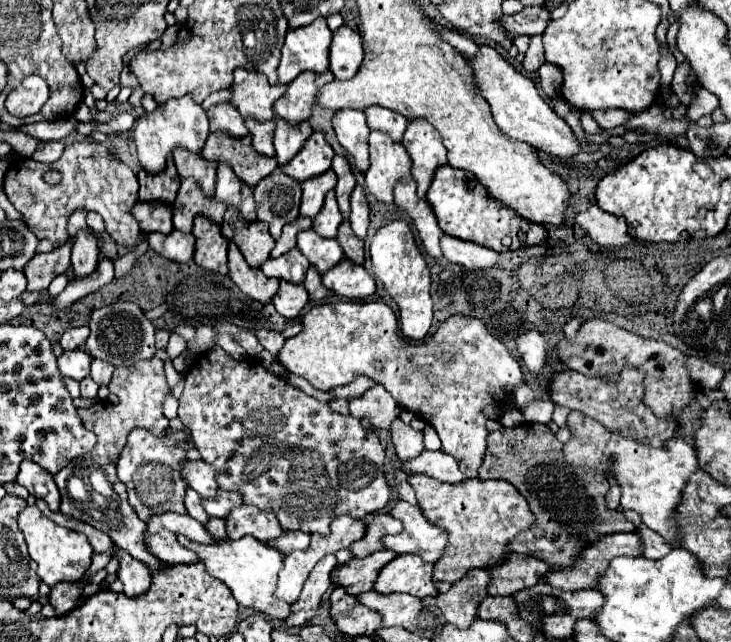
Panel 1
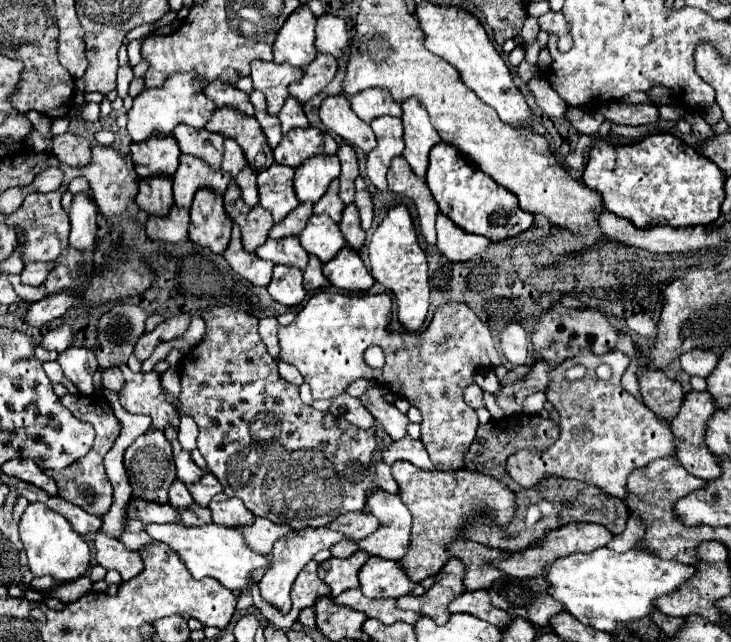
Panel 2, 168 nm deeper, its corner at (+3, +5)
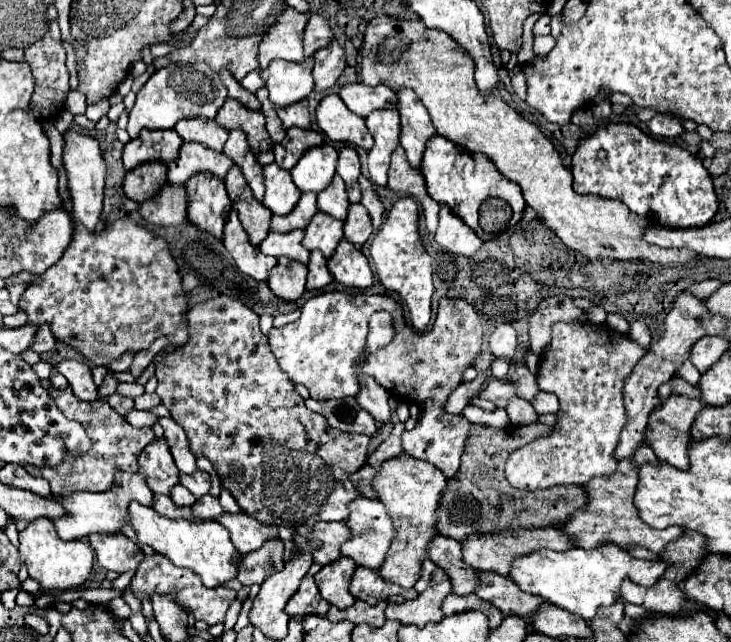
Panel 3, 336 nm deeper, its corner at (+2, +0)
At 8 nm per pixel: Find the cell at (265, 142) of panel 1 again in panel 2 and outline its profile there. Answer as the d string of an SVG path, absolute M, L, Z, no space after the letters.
M253 90L253 92L251 92L251 102L253 102L253 106L255 106L255 118L259 120L263 132L265 132L265 136L267 136L269 146L275 148L275 146L279 144L279 140L283 138L281 126L279 126L279 118L273 116L273 114L269 114L269 112L265 112L265 96L261 96L261 92Z

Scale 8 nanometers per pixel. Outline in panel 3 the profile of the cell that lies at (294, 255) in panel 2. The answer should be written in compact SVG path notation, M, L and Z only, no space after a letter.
M298 229L298 233L268 233L268 237L262 241L260 251L270 257L288 257L294 261L300 261L302 265L308 265L310 251L302 247L304 231Z

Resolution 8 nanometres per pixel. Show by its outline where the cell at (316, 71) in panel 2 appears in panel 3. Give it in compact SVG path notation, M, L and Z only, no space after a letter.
M332 41L326 49L320 49L318 53L314 53L314 91L326 91L330 89L340 73L346 67L346 59L344 59L344 49L338 45L338 41Z

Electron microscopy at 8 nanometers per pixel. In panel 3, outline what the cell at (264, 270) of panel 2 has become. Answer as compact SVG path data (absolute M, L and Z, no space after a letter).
M232 211L226 221L224 247L234 257L238 269L256 281L268 281L268 275L276 267L276 261L278 261L276 257L266 257L266 255L258 253L258 247L250 245L248 235L246 235L236 211Z

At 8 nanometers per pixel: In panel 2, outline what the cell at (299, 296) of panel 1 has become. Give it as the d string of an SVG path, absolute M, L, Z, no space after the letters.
M275 266L273 278L267 286L269 294L285 304L285 306L297 306L305 298L303 290L303 272L299 268L289 268L289 266Z

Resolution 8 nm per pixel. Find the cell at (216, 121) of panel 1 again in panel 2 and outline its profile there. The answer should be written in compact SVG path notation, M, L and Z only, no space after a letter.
M213 82L207 86L207 96L217 104L217 108L221 106L235 106L237 110L253 116L253 104L249 100L249 94L241 92L239 88L235 88L233 84L225 84L225 82Z

